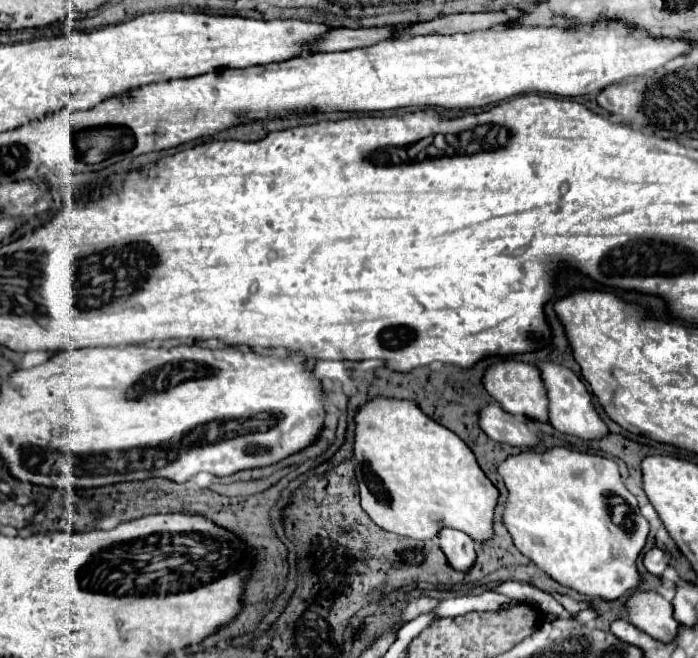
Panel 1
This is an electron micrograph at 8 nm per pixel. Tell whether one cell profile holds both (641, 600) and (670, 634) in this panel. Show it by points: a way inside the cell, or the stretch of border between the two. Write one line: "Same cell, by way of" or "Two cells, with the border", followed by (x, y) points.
Same cell, by way of (657, 631)

